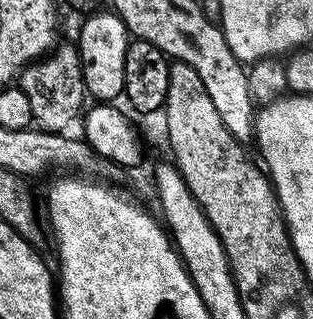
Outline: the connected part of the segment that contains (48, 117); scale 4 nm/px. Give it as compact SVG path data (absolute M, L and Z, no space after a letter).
M72 43L63 44L52 54L30 64L19 76L19 86L31 101L33 124L43 132L64 133L68 129L65 127L76 116L78 119L82 115L83 105L86 103L84 100L87 100L81 53Z

